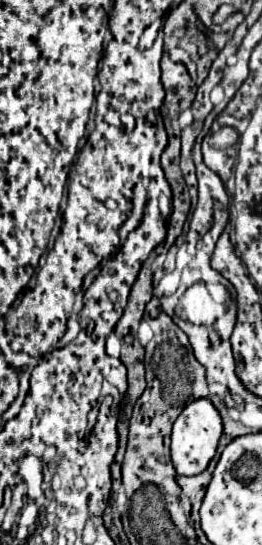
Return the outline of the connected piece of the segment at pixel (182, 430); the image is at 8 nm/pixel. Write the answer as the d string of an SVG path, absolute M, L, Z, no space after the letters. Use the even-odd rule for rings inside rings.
M209 398L193 400L185 410L177 416L171 432L171 460L179 474L195 476L207 468L211 458L215 456L217 444L221 438L221 416Z

